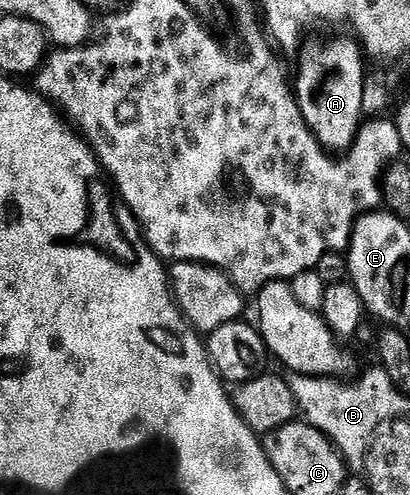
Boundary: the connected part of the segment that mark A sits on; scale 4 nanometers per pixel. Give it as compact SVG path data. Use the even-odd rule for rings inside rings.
M351 35L333 36L336 36L333 40L309 39L301 47L298 53L300 69L296 72L296 80L294 78L294 93L302 116L306 120L306 126L324 147L324 151L329 154L343 154L351 150L366 116L364 113L366 53Z

